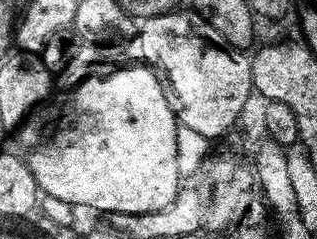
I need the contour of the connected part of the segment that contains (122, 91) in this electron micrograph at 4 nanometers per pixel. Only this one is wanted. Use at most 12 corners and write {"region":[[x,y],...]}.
{"region":[[144,62],[90,73],[27,162],[74,208],[167,209],[177,128]]}

